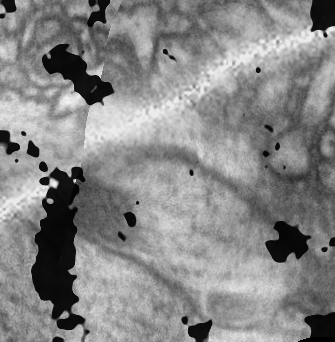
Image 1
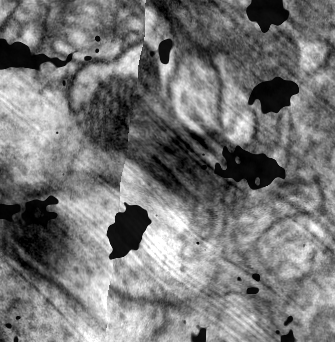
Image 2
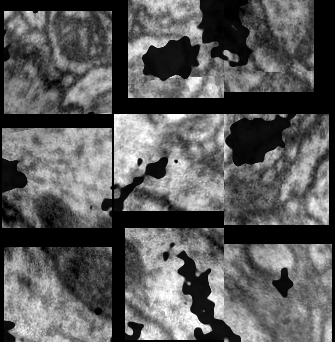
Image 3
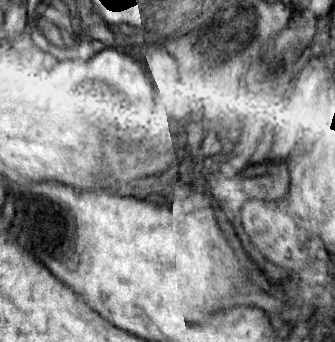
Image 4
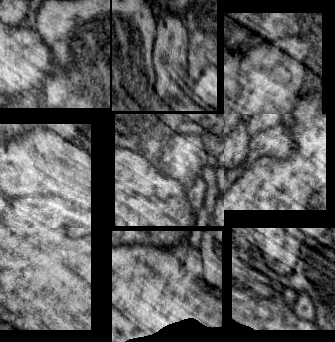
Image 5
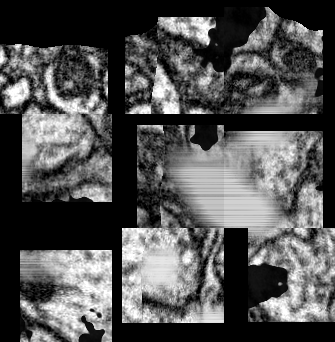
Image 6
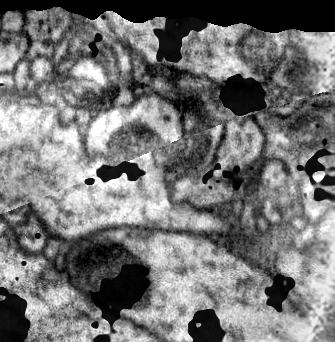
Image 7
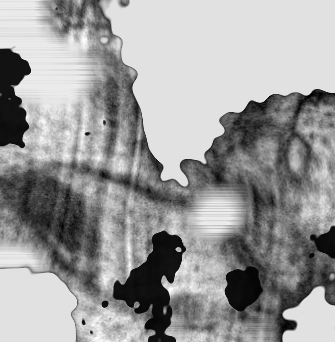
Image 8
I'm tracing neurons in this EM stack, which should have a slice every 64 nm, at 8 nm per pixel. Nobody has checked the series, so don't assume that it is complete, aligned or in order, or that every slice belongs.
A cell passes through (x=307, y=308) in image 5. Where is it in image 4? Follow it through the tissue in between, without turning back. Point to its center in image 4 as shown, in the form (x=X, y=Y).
(x=298, y=338)

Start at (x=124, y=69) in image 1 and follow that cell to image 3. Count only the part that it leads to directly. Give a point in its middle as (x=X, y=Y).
(x=137, y=72)

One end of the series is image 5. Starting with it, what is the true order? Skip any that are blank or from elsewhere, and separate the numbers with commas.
5, 6, 2, 4, 7, 8, 1, 3

